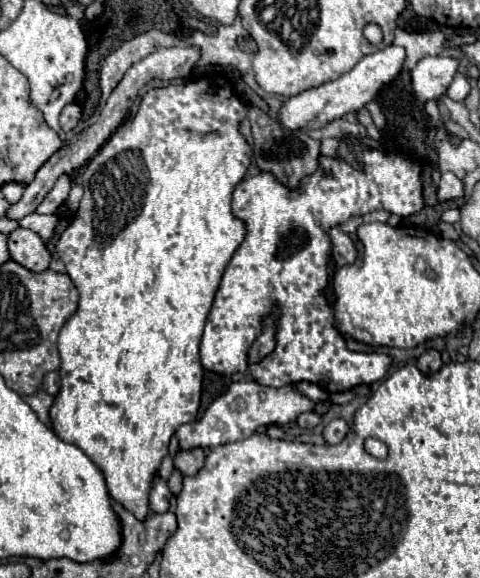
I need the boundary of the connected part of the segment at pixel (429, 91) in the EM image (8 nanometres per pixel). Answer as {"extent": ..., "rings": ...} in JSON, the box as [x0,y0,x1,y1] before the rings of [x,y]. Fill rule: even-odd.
{"extent":[410,56,458,102],"rings":[[[424,56],[410,70],[410,82],[420,102],[438,100],[458,72],[458,60],[448,56]]]}

